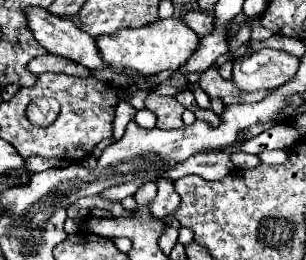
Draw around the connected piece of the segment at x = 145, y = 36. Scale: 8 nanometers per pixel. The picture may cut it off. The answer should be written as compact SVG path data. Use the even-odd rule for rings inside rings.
M170 17L170 19L158 19L146 27L138 27L138 29L120 29L112 35L102 35L96 39L96 45L100 49L102 59L112 67L112 69L104 69L104 71L96 71L94 77L118 87L118 85L132 85L124 75L120 75L122 69L132 69L132 71L140 71L142 75L156 75L160 71L172 69L178 71L182 65L186 65L186 61L190 59L190 55L196 51L196 47L200 45L200 37L180 19Z

